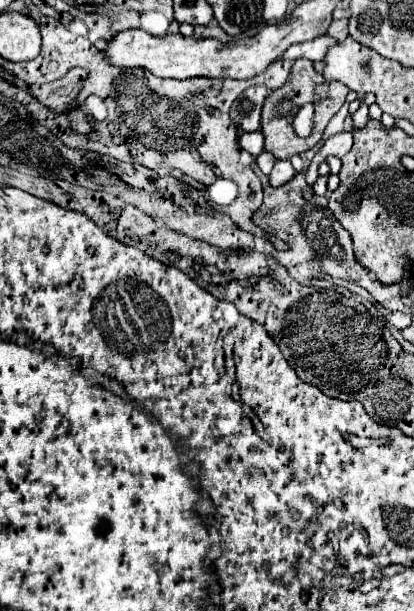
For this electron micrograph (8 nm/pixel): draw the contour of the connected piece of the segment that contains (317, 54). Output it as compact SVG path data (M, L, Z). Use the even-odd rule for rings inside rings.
M322 34L310 42L302 42L302 44L292 44L282 58L288 58L288 60L298 60L298 58L308 58L312 62L322 62L328 54L328 50L332 46L336 46L338 42L328 36L328 34Z

